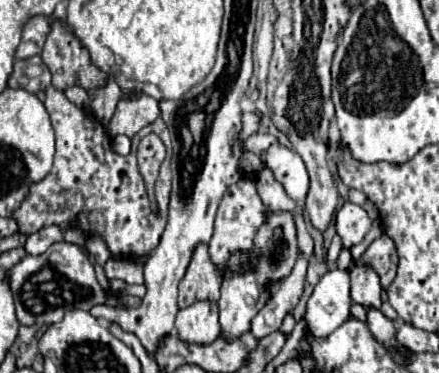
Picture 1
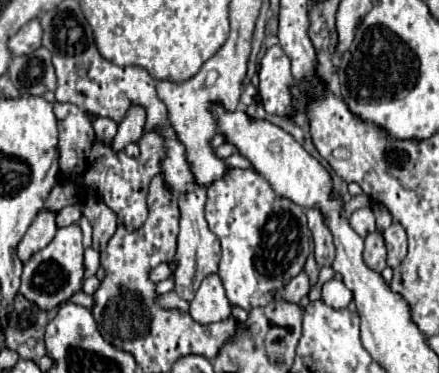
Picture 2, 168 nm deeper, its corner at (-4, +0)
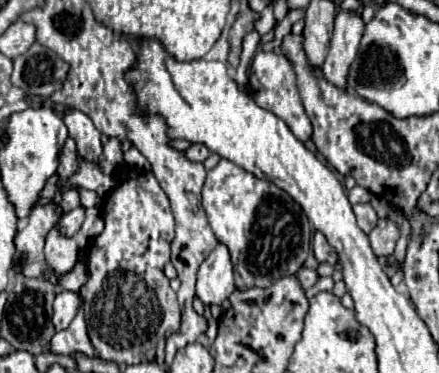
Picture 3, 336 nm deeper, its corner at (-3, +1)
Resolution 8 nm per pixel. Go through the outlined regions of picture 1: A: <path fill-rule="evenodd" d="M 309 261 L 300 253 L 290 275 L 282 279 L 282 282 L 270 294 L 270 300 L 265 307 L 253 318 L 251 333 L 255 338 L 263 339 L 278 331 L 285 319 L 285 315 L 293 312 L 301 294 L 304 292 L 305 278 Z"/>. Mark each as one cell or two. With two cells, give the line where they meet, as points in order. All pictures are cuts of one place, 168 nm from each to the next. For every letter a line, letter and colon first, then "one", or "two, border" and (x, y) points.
A: one

